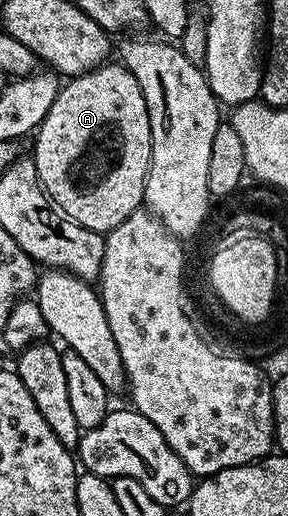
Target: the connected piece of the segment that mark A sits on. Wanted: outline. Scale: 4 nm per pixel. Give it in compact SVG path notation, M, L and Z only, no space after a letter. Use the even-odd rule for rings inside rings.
M107 62L101 68L96 68L92 72L85 72L84 75L75 76L69 82L63 83L58 97L54 99L52 106L48 110L48 114L42 119L42 123L38 125L33 140L34 151L32 151L32 157L38 171L38 180L42 184L44 192L67 217L80 226L105 234L111 232L116 226L120 226L120 222L124 222L124 218L128 218L132 213L139 211L143 207L146 179L150 169L150 119L148 118L148 106L140 82L136 82L134 75L121 63Z

